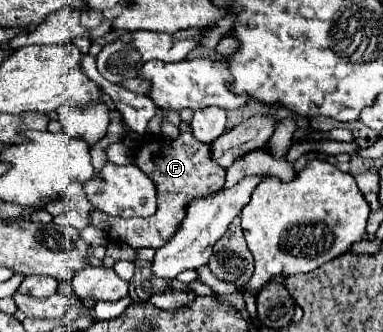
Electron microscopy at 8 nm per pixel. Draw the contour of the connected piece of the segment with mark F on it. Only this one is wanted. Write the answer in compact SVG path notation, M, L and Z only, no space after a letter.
M181 121L179 125L179 137L173 141L165 139L145 139L139 143L137 149L137 161L135 161L145 175L151 177L151 181L157 187L157 213L147 217L147 219L125 219L125 217L111 217L101 211L91 211L91 225L101 229L109 241L115 243L127 243L133 249L141 247L151 247L159 249L175 229L179 227L183 215L185 215L185 205L195 199L209 195L209 191L217 191L225 185L225 169L211 159L211 143L201 143L193 137L191 123Z

